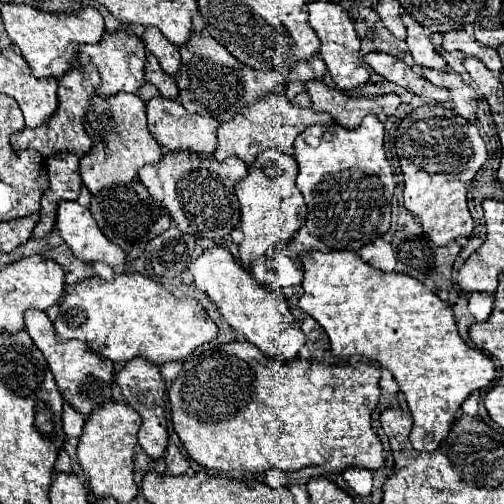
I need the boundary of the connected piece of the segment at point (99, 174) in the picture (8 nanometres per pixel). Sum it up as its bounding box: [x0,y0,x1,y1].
[80,94,164,194]

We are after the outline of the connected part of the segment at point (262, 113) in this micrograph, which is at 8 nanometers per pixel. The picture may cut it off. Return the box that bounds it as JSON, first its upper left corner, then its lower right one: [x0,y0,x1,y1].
[214,94,334,166]

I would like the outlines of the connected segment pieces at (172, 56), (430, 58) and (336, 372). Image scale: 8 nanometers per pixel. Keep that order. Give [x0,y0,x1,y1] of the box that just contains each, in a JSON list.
[[144,28,180,76],[402,16,448,70],[168,342,384,474]]

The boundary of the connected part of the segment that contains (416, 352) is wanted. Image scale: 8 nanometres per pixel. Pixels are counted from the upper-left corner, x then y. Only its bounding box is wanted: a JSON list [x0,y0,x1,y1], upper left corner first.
[298,252,496,452]

